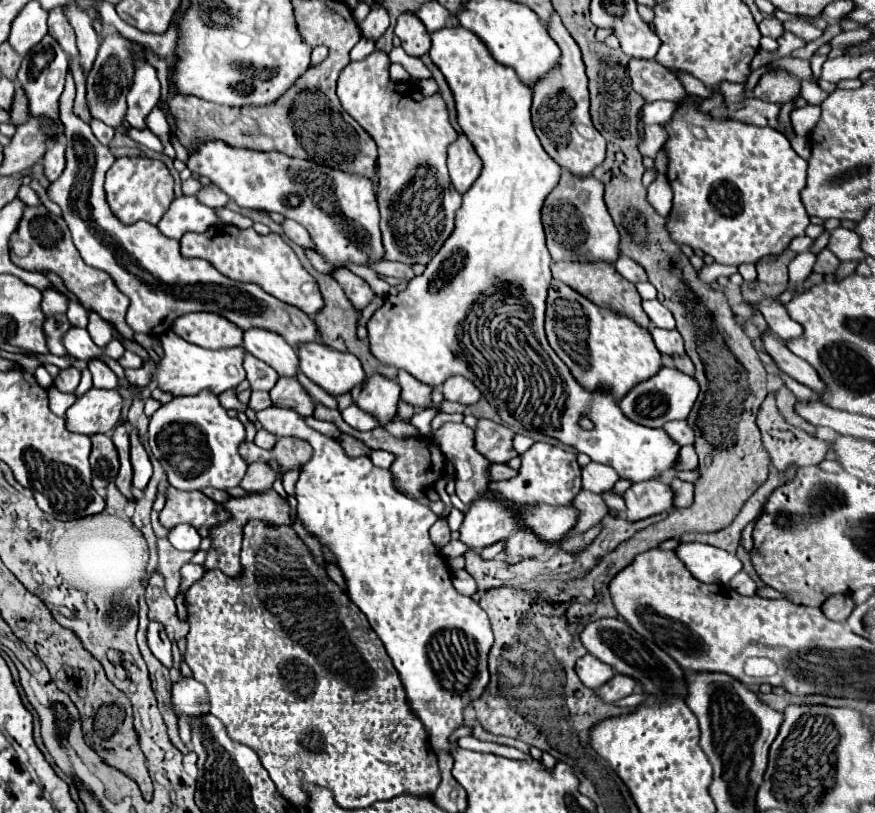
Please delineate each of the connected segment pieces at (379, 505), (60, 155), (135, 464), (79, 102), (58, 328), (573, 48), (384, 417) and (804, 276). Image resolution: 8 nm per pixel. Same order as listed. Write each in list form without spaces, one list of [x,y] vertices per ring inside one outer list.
[[[270,406],[256,412],[256,420],[276,436],[298,436],[312,444],[314,454],[302,466],[296,482],[296,514],[304,528],[334,554],[336,566],[344,574],[348,596],[366,614],[372,630],[384,642],[406,688],[408,704],[428,734],[428,744],[434,752],[452,754],[458,742],[452,742],[450,736],[464,724],[464,708],[478,700],[488,686],[492,628],[480,604],[452,586],[452,570],[430,538],[430,528],[438,516],[428,506],[396,492],[390,470],[374,466],[368,456],[350,458],[338,440],[314,432],[294,410]]]
[[[64,142],[52,144],[52,146],[46,150],[46,154],[44,154],[44,158],[42,158],[42,164],[44,164],[46,178],[48,178],[50,182],[54,182],[54,180],[62,174],[62,170],[64,170]]]
[[[136,430],[130,432],[130,460],[132,460],[132,468],[134,468],[132,486],[136,490],[144,490],[152,476],[152,464],[150,464],[150,458],[148,458]]]
[[[72,61],[69,62],[69,67],[72,71],[73,78],[76,80],[76,100],[74,100],[74,114],[78,118],[82,118],[84,122],[90,122],[90,110],[86,104],[86,78],[82,74],[82,68],[79,64]]]
[[[64,314],[48,316],[46,318],[46,334],[48,334],[48,348],[56,356],[66,356],[66,348],[62,346],[62,336],[70,328],[70,322]]]
[[[554,14],[552,20],[548,22],[548,34],[560,46],[562,58],[560,58],[560,66],[548,78],[544,78],[544,82],[538,82],[536,86],[532,86],[532,92],[534,92],[532,122],[544,150],[562,166],[562,170],[584,178],[584,176],[590,176],[592,170],[604,162],[606,140],[592,126],[588,76],[586,76],[580,48],[574,42],[574,38],[568,34],[564,24],[560,22],[558,14]]]
[[[370,376],[364,390],[352,390],[352,398],[364,412],[372,414],[382,426],[386,426],[396,416],[400,386],[384,376]]]
[[[802,252],[802,254],[798,254],[798,256],[790,262],[790,282],[788,282],[790,288],[780,294],[780,300],[782,300],[784,304],[786,304],[786,302],[798,292],[798,288],[808,280],[808,276],[812,274],[814,264],[816,264],[816,254],[812,254],[812,252]]]

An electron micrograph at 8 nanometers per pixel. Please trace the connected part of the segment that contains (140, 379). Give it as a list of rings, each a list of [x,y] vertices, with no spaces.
[[[150,366],[150,370],[148,368],[136,368],[136,370],[126,370],[126,378],[128,378],[128,382],[130,384],[136,384],[136,386],[140,386],[140,388],[146,388],[150,382],[152,382],[152,374],[154,374],[154,370],[152,370],[152,366]]]

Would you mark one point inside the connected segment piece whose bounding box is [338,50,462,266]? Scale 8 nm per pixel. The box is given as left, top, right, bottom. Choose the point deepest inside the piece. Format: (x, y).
(417, 201)

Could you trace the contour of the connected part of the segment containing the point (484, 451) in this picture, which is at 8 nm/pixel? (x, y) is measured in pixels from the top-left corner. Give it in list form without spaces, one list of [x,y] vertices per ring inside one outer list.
[[[478,420],[476,426],[476,450],[490,462],[506,464],[510,458],[518,456],[512,446],[514,432],[508,426],[496,424],[492,420]]]

